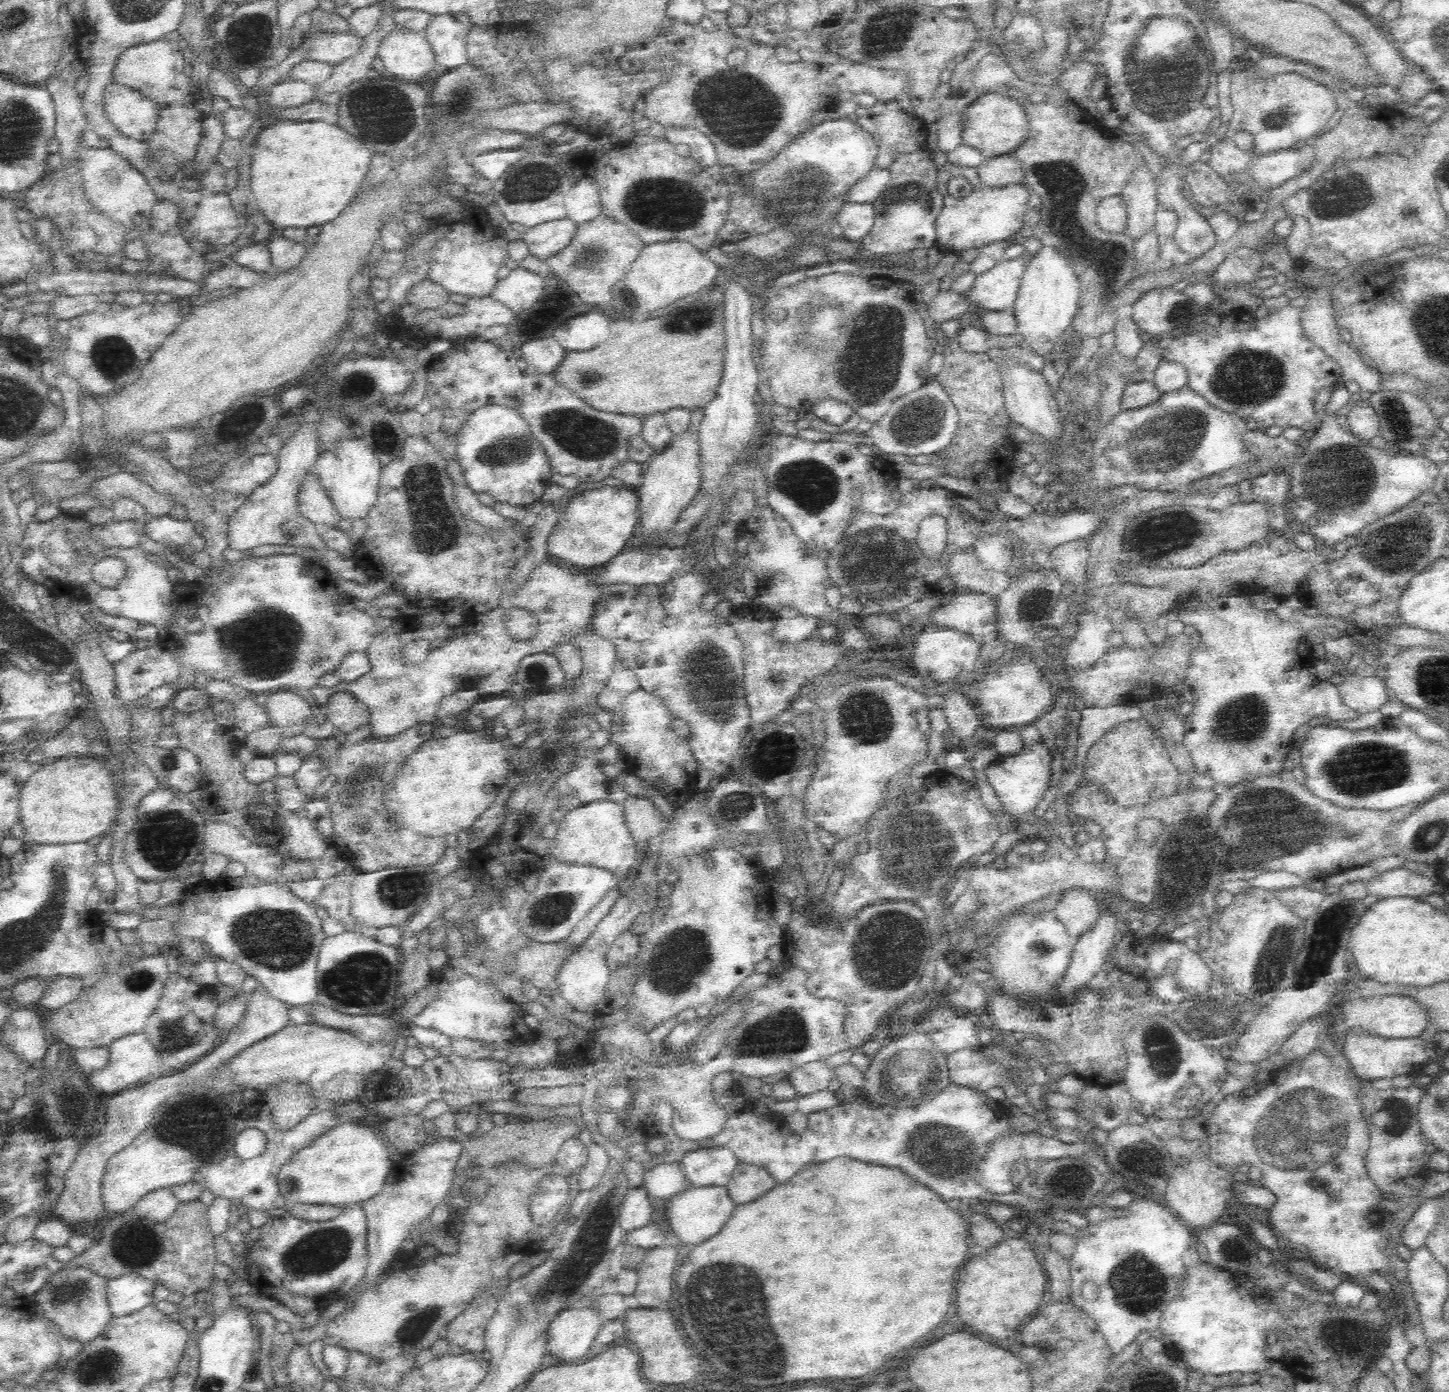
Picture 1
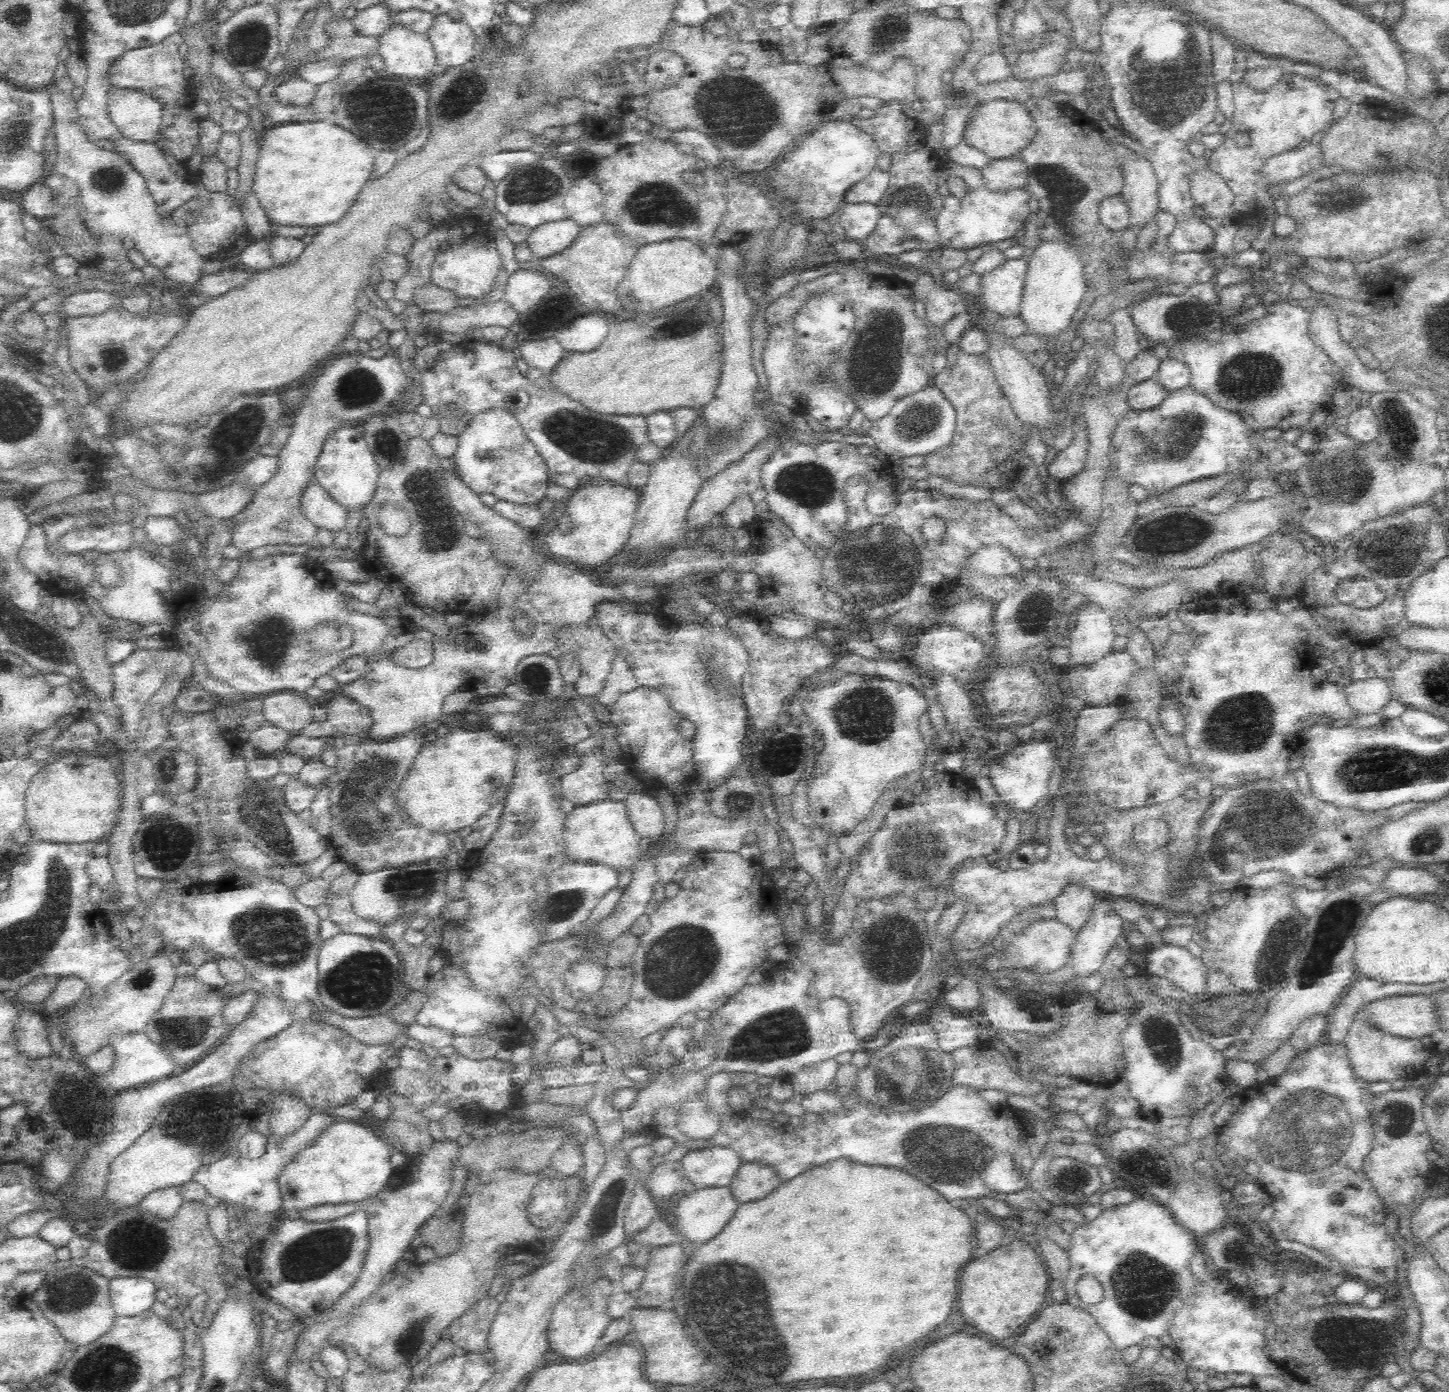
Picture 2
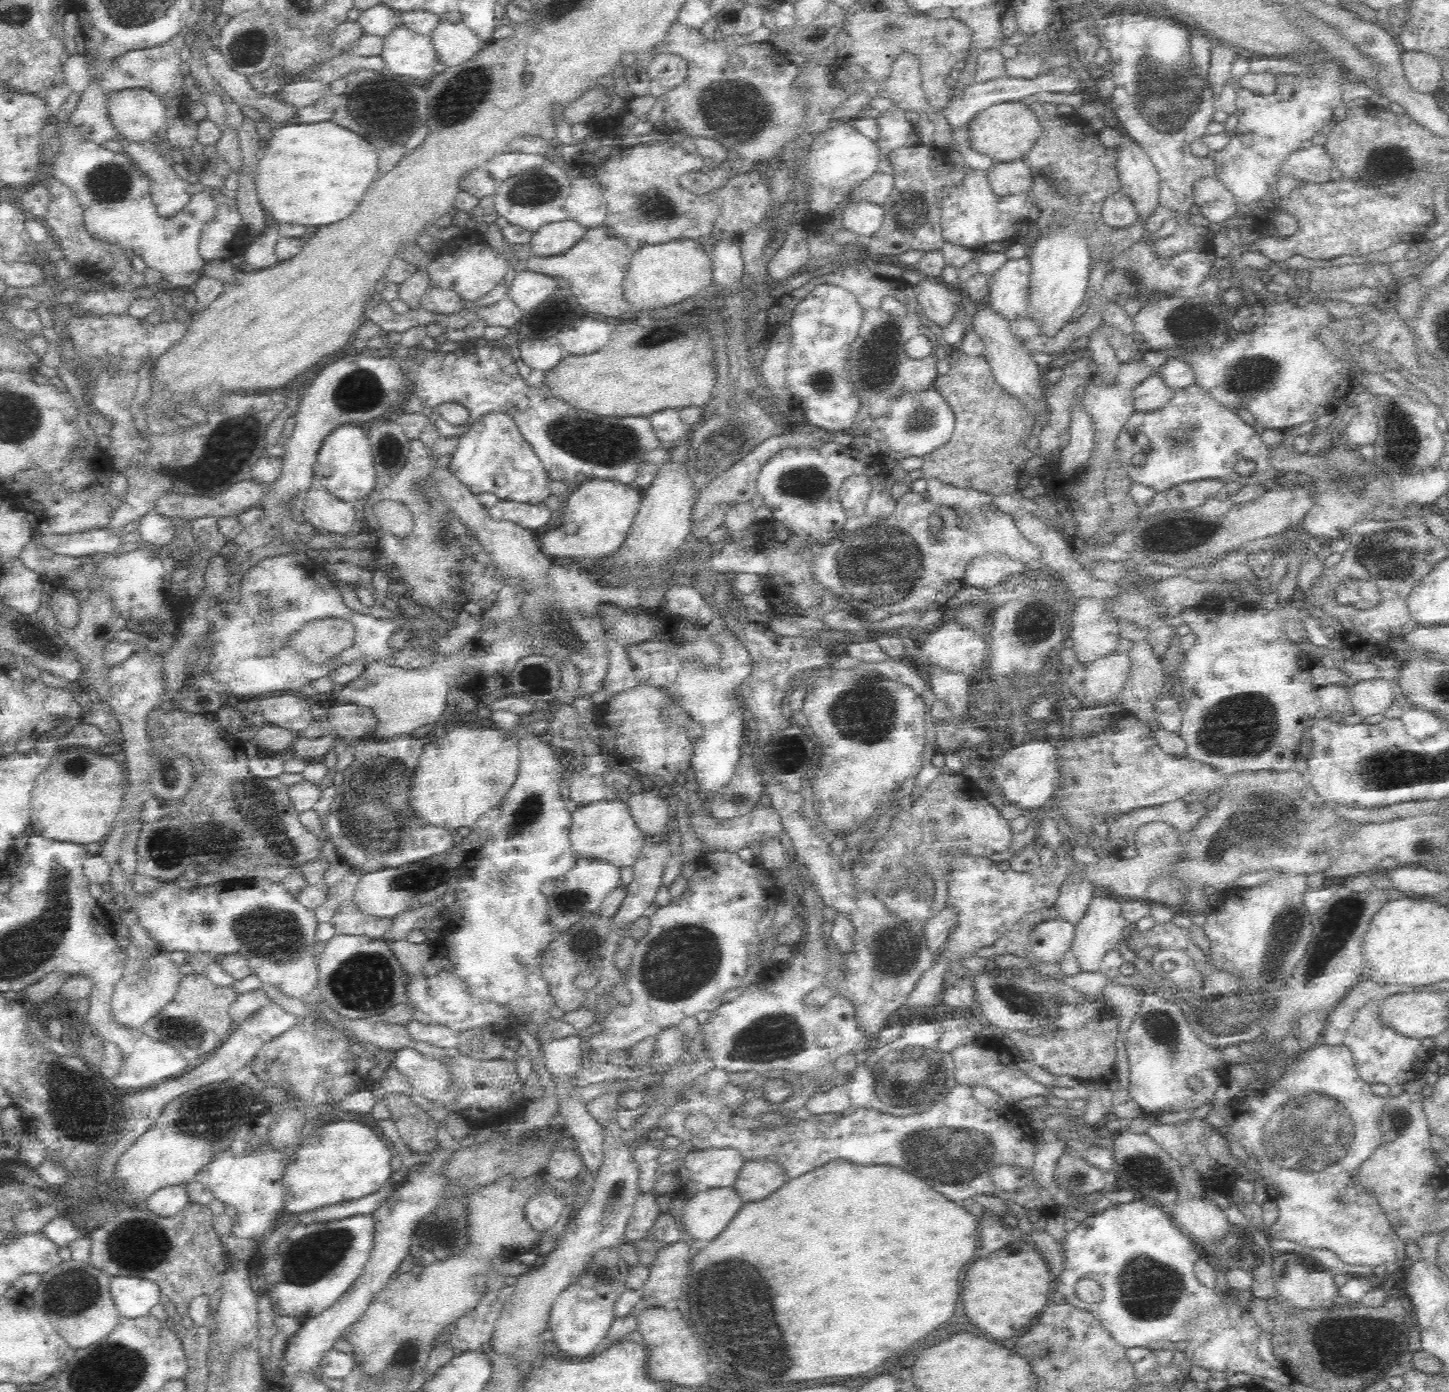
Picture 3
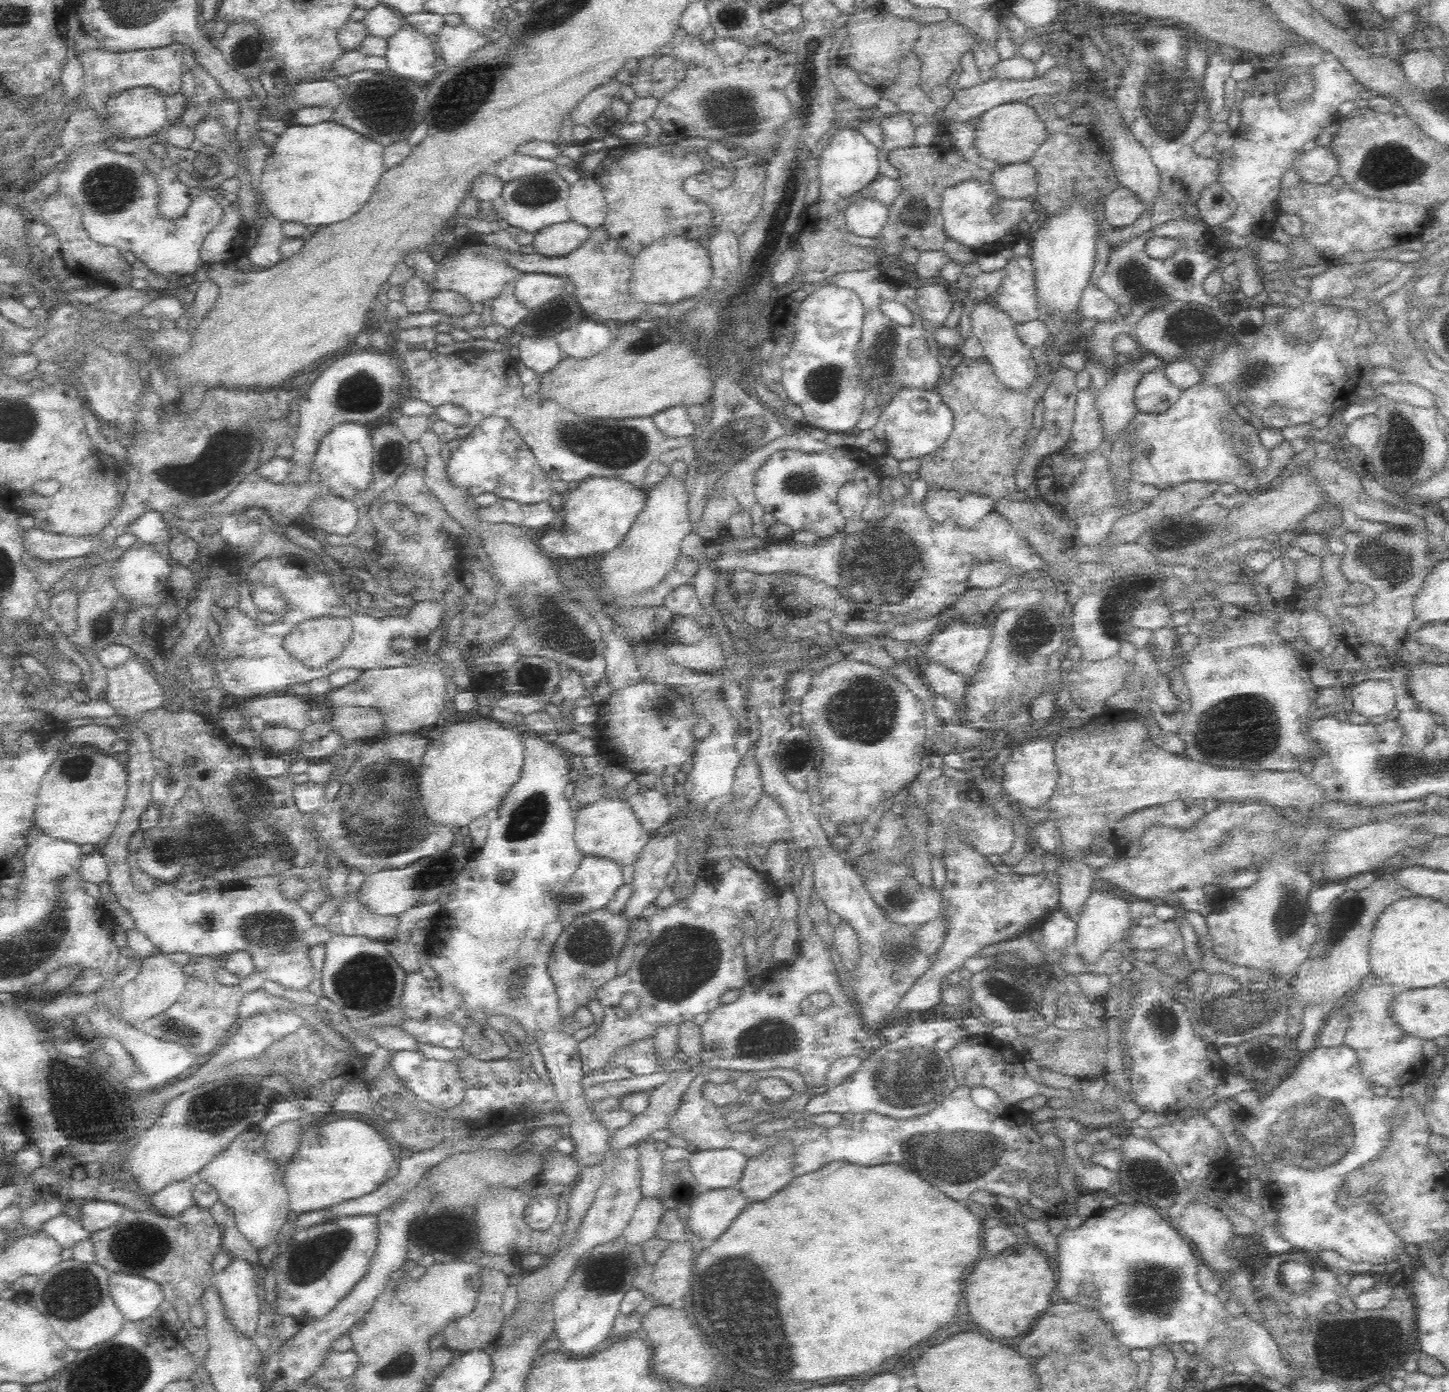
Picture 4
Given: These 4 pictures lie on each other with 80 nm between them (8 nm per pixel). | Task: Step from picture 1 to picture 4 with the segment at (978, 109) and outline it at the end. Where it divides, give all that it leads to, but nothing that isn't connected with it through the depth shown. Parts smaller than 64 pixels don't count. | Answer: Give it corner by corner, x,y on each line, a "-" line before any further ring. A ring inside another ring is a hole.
1011,102
983,112
977,119
974,138
978,154
996,161
999,166
1029,161
1038,146
1048,138
1048,130
1034,110
1034,104

